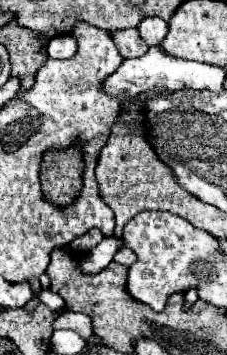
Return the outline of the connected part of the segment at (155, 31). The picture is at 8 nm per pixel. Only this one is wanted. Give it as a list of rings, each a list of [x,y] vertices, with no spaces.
[[[146,16],[140,24],[138,24],[138,32],[142,36],[142,40],[148,44],[148,46],[158,46],[160,40],[166,36],[168,32],[168,24],[158,18],[158,16]]]

